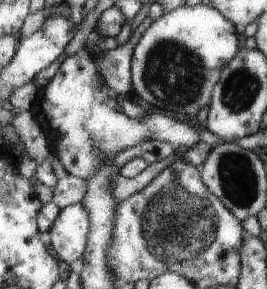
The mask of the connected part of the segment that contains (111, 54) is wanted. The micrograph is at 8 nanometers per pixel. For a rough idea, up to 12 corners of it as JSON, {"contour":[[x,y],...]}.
{"contour":[[145,16],[120,47],[96,52],[96,69],[116,93],[128,95],[130,58],[151,24]]}

